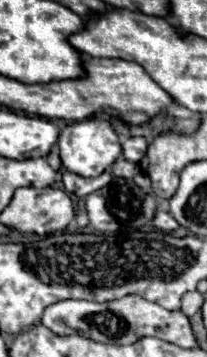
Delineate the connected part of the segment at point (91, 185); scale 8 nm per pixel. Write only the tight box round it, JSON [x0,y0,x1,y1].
[64,170,112,198]

